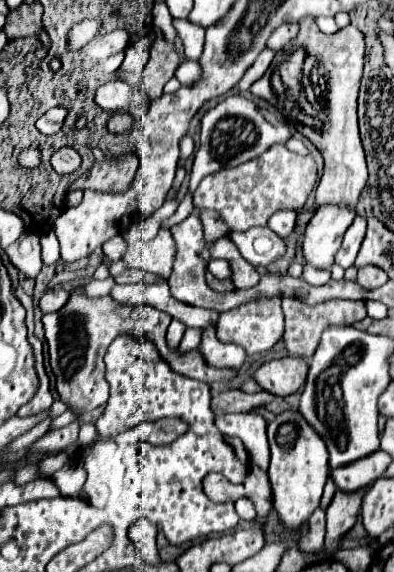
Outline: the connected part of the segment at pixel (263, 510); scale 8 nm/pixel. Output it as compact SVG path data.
M250 465L250 473L246 475L244 483L240 485L232 485L228 481L228 499L236 501L238 497L250 497L256 503L256 511L258 511L258 519L264 521L264 517L268 515L268 511L272 509L272 491L268 487L268 475L266 471L258 469L256 465Z

